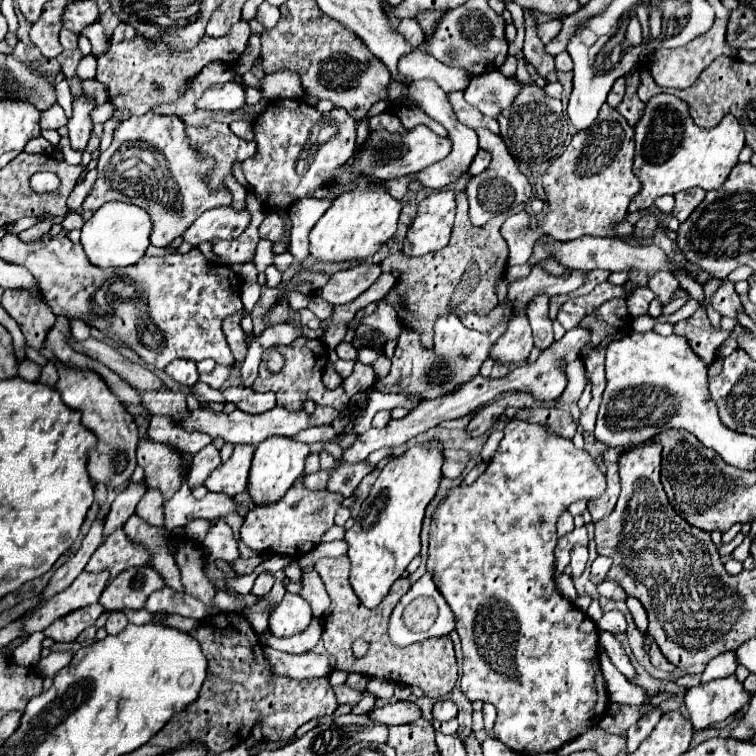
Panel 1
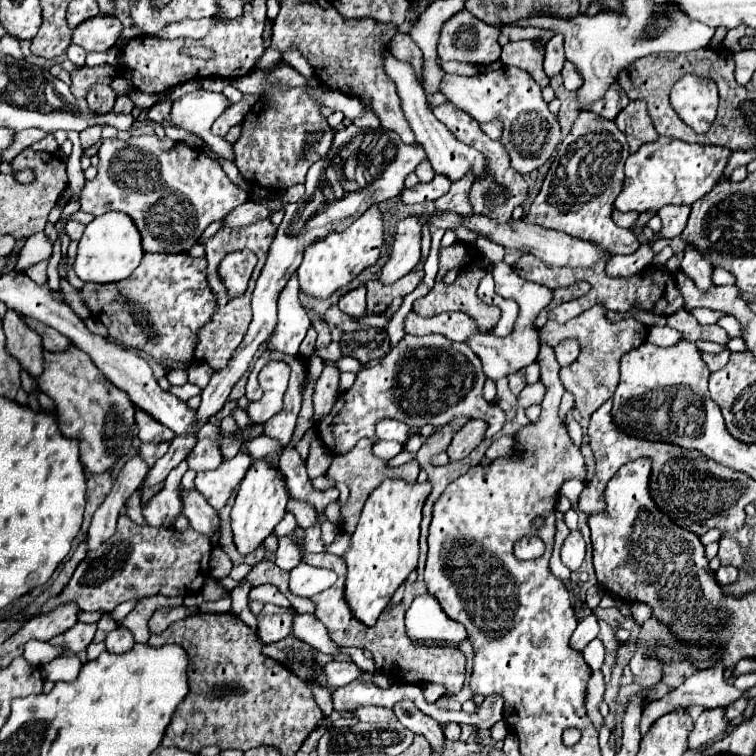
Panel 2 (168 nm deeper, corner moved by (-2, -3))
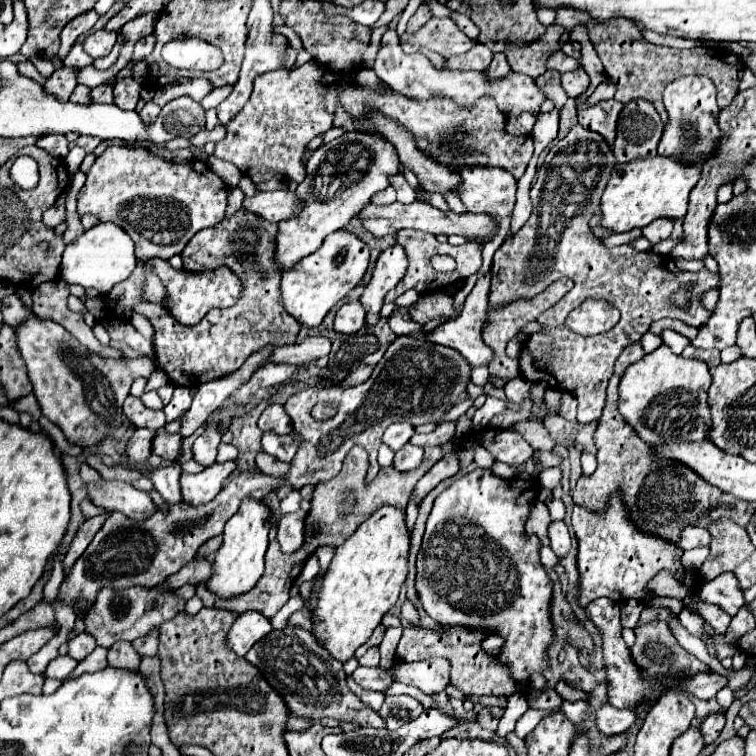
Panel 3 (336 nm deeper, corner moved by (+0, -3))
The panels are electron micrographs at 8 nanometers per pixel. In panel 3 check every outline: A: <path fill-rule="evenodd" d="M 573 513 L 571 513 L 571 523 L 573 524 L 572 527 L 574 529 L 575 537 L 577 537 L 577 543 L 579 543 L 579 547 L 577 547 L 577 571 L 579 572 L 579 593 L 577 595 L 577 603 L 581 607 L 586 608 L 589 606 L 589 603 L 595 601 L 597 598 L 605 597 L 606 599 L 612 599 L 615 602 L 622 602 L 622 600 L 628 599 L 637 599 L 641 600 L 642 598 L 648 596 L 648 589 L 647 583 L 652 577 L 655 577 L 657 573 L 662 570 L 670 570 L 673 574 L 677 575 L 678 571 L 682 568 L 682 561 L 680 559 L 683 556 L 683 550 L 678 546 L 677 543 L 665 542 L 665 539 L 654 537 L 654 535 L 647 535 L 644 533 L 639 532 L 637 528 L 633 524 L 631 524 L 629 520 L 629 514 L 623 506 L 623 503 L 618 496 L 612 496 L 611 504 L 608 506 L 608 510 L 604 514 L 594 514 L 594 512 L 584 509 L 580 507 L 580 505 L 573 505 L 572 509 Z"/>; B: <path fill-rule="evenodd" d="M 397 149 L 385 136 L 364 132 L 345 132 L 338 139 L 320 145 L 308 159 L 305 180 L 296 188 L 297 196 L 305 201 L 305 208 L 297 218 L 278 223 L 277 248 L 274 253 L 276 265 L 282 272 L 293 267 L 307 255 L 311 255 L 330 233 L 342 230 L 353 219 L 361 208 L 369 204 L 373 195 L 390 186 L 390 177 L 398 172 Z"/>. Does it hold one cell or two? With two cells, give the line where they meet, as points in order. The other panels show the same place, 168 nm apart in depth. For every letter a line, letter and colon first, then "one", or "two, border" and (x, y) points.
A: one
B: one

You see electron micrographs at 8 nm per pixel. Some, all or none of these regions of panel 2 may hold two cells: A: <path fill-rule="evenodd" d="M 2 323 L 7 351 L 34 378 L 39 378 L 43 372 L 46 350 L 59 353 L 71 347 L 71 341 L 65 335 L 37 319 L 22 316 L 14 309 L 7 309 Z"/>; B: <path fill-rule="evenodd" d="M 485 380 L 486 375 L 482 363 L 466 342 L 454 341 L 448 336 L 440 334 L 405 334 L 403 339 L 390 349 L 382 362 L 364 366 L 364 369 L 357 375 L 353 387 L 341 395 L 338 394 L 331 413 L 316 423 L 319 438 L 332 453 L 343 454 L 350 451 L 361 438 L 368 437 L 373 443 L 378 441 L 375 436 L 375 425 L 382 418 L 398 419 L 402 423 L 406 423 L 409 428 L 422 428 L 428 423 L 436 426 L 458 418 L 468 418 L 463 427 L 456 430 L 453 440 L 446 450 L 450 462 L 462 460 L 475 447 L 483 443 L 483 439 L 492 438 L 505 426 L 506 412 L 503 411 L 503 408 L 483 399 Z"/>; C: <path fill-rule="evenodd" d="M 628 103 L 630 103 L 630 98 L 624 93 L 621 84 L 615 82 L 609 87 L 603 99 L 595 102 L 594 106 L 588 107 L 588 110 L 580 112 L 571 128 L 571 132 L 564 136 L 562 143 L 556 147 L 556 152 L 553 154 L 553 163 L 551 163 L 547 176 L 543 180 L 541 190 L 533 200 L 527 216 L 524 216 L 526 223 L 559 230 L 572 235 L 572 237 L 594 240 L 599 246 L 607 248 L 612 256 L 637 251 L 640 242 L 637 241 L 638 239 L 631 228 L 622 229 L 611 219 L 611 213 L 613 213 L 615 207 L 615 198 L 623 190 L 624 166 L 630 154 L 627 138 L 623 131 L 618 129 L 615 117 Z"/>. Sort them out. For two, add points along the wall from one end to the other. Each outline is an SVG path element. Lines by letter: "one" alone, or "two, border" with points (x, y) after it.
A: two, border (24, 317), (24, 321), (42, 338), (45, 350)
B: two, border (468, 418), (481, 418), (487, 424), (484, 434), (485, 438)
C: two, border (588, 110), (601, 114), (614, 120)

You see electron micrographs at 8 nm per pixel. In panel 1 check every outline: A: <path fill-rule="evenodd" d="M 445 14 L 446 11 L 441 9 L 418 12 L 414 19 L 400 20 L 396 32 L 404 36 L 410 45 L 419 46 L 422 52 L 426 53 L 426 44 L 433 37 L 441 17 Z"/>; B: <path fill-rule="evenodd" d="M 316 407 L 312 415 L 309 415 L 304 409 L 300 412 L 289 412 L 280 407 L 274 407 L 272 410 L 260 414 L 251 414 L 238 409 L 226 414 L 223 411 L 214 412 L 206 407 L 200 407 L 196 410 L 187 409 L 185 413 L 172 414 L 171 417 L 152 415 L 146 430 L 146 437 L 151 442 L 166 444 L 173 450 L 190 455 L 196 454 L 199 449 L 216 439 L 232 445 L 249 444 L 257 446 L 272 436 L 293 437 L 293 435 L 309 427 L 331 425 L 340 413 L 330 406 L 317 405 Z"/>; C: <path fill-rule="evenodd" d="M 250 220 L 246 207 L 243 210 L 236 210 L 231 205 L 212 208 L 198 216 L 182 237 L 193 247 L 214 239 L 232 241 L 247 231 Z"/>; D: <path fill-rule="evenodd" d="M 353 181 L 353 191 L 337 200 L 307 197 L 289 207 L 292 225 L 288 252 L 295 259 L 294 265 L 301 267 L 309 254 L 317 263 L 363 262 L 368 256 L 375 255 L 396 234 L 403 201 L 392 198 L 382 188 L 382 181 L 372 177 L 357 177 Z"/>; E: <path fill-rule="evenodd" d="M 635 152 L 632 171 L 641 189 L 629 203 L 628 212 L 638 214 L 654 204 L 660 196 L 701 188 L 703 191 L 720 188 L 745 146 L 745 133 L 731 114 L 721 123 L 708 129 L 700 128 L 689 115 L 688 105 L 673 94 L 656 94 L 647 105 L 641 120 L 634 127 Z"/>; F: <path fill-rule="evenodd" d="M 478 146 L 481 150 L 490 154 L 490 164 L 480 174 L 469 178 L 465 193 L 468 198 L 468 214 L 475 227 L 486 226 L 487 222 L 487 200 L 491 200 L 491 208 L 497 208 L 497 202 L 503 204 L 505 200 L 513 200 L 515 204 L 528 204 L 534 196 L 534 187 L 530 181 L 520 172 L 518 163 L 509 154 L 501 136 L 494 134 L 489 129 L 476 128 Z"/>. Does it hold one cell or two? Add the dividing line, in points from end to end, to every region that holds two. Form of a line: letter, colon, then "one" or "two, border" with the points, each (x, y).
A: two, border (414, 19), (423, 34), (419, 46)
B: two, border (170, 417), (169, 420), (173, 424), (182, 427), (188, 432), (205, 433), (212, 440)
C: one
D: two, border (333, 200), (315, 221), (307, 236), (309, 253)
E: one
F: one

